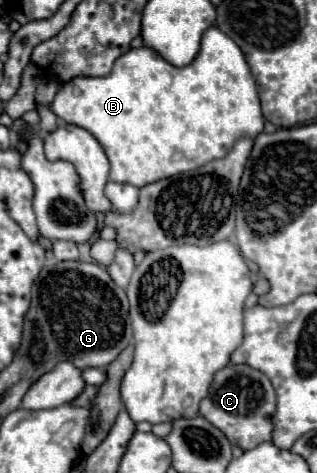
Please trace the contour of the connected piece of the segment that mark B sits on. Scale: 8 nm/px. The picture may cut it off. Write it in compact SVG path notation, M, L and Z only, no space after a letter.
M215 26L205 30L199 54L185 68L175 68L153 48L141 46L119 56L113 64L111 76L75 76L75 80L65 82L49 108L63 122L77 124L97 138L111 162L113 182L127 182L137 188L223 158L237 140L255 138L263 132L265 122L255 80L243 52L225 32Z

